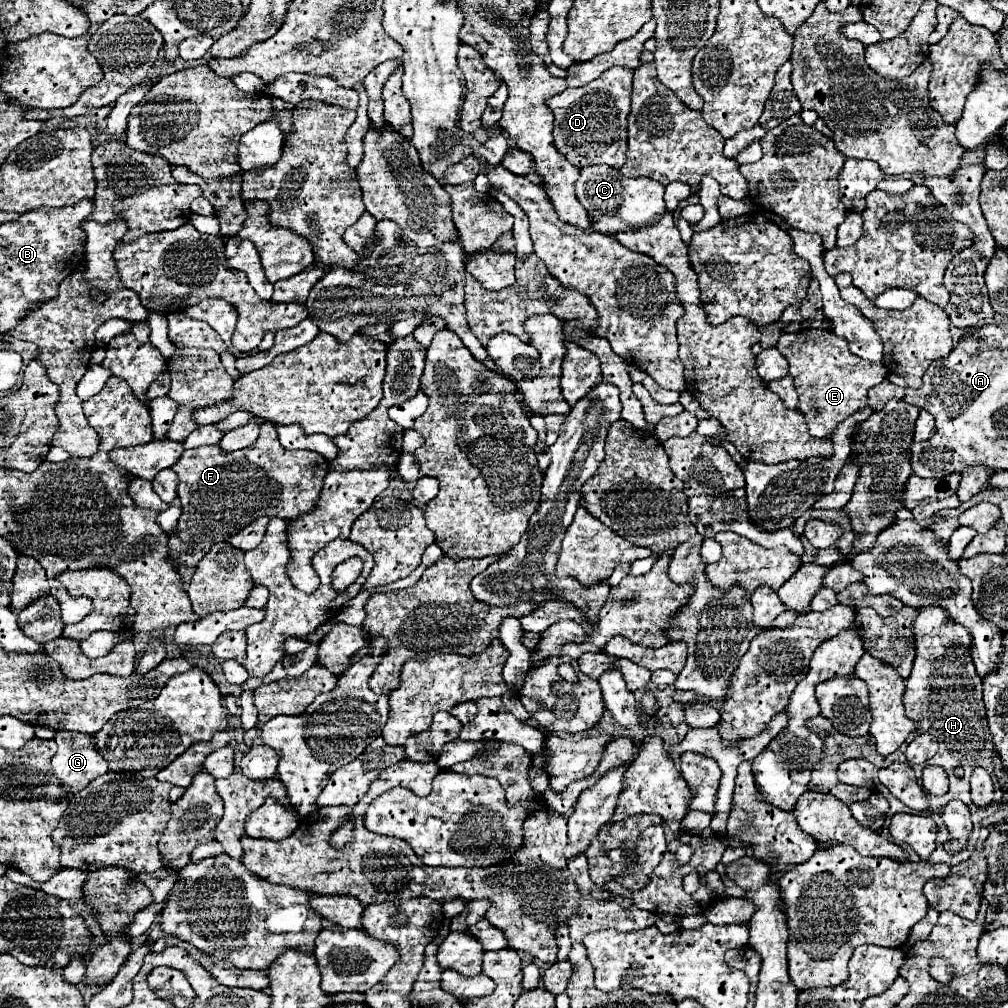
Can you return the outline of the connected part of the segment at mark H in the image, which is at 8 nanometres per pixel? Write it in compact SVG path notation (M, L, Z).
M928 606L922 608L918 612L918 618L914 620L912 632L916 634L916 660L914 660L914 668L908 680L928 680L930 684L910 684L904 692L904 708L906 708L906 716L910 720L918 720L922 724L920 732L930 732L940 748L936 752L936 756L932 760L926 762L926 766L942 766L946 770L948 776L954 776L954 768L962 766L962 768L976 768L982 766L988 772L992 772L992 758L996 756L996 746L992 742L992 734L988 730L988 722L986 722L986 710L984 710L984 702L982 702L982 678L978 678L976 668L972 664L970 658L970 634L964 626L958 626L954 622L950 622L946 618L946 610L944 608L936 608L936 606Z

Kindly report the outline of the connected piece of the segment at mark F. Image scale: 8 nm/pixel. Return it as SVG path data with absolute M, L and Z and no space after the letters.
M266 422L250 448L230 454L222 454L218 446L192 448L182 454L172 470L178 474L182 516L176 530L168 536L168 558L180 568L196 566L212 544L226 542L260 516L292 520L314 510L330 466L318 452L282 448L274 424Z

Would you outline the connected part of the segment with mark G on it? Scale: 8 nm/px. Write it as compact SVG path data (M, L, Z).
M56 732L54 740L58 744L58 752L52 758L52 770L70 794L80 792L94 778L110 772L108 762L96 750L92 736Z

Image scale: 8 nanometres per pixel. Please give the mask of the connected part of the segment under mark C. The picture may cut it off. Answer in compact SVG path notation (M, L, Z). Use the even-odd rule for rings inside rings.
M604 164L584 166L580 170L580 178L576 180L576 196L594 218L592 228L608 236L614 236L620 230L636 230L646 224L656 224L666 212L662 184L648 178L626 178L616 168L608 168Z

